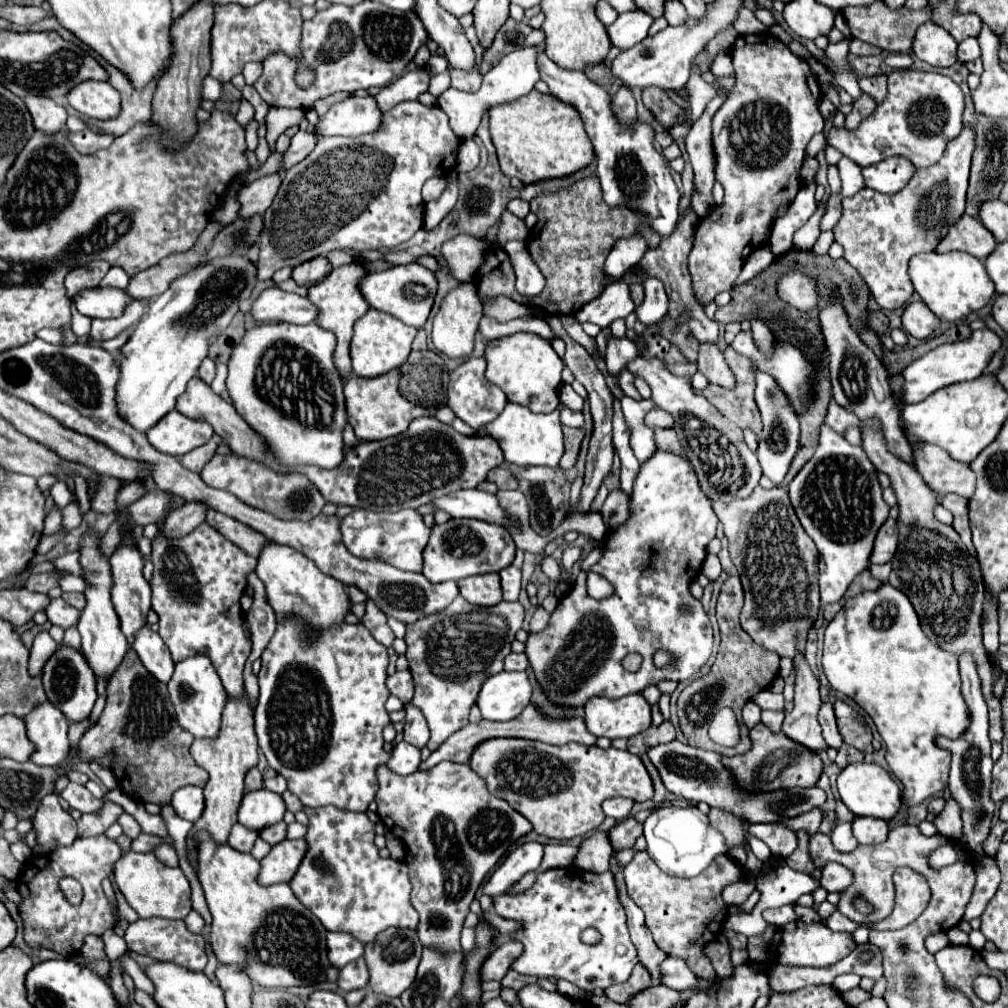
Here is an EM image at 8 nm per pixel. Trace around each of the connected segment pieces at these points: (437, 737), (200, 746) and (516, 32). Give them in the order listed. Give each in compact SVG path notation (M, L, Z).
M458 596L444 610L406 626L406 658L414 674L416 694L412 704L422 710L430 726L428 750L436 750L450 734L468 724L468 714L486 678L502 672L514 634L522 628L524 608L520 602L500 602L490 608L474 606Z
M248 696L226 700L220 734L212 742L194 742L190 746L190 754L198 766L202 766L210 778L204 786L206 808L200 820L192 826L194 830L208 830L212 838L220 844L226 844L230 828L236 824L236 814L244 796L244 776L250 768L258 764L258 740L254 734L254 710L250 706Z
M508 18L504 22L504 26L500 28L500 32L496 32L492 46L488 50L484 50L478 72L486 74L492 66L496 66L500 62L500 58L504 58L504 54L510 54L512 50L518 50L524 46L534 46L540 42L544 42L542 30L534 30L526 22L516 22L514 18Z

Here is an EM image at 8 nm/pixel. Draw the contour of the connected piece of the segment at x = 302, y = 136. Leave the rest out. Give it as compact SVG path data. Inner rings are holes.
M300 130L300 132L296 132L296 134L292 136L292 140L290 140L288 150L282 154L282 166L280 166L278 174L290 170L294 164L298 164L300 160L304 160L304 158L314 150L314 146L316 146L316 138L312 136L310 130L306 130L306 132Z

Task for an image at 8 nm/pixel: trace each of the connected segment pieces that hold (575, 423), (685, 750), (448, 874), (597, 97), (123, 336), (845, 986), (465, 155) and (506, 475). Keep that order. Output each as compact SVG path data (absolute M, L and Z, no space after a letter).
M564 408L564 410L560 412L560 422L562 422L564 426L582 428L582 424L584 424L584 416L582 416L582 412L574 412L574 410Z
M678 740L654 746L652 750L648 750L648 758L658 768L664 786L672 794L682 796L686 800L706 802L708 806L728 810L728 812L732 812L732 814L736 814L736 816L740 816L740 818L744 818L752 824L754 822L776 822L780 818L794 818L794 816L810 812L812 808L826 802L826 794L818 786L776 790L776 792L766 792L766 794L744 792L742 788L736 786L732 774L722 766L722 762L720 762L722 756L720 754L682 744Z
M440 762L430 770L418 770L410 776L400 776L386 766L378 768L380 790L376 794L378 816L396 838L404 842L406 858L412 880L412 906L420 914L418 938L422 946L438 946L446 952L460 952L460 932L470 902L486 874L498 864L498 860L510 850L510 846L532 830L532 824L512 810L508 802L488 794L484 780L466 764Z
M546 54L538 58L540 78L550 86L550 92L562 102L574 106L584 122L586 134L590 136L596 152L596 172L602 186L602 196L608 206L624 206L636 214L644 214L650 222L650 228L656 230L662 238L672 234L678 224L678 186L664 162L664 158L654 148L654 130L636 120L632 128L624 128L616 122L610 106L610 94L586 78L578 70L564 70L556 66Z
M124 331L119 336L113 339L102 341L100 345L110 353L117 355L119 353L120 348L127 342L129 337L130 337L130 333Z
M842 974L834 980L834 986L836 986L836 990L852 990L858 986L858 982L860 982L860 978L856 974Z
M470 138L470 140L462 140L460 144L460 154L458 154L458 172L470 172L478 166L480 160L480 148L478 144Z
M494 468L494 470L490 470L486 480L498 484L500 490L516 490L518 488L516 476L510 470L506 470L506 468Z

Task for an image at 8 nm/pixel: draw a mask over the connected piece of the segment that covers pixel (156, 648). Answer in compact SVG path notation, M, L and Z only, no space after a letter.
M144 624L136 634L134 634L134 642L132 648L136 650L136 654L140 656L142 664L146 666L146 670L158 678L160 682L168 682L172 678L174 672L174 662L170 658L170 650L166 648L164 640L158 636L158 632L154 632L148 624Z

